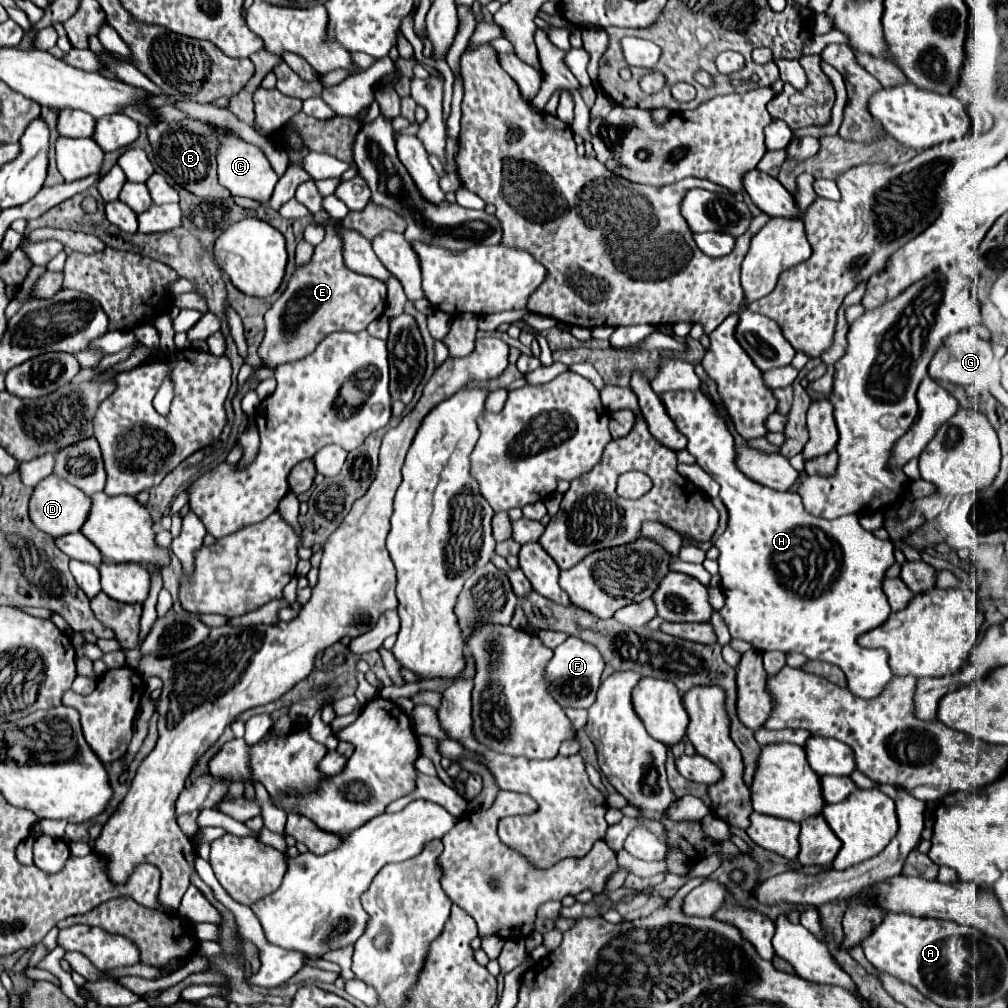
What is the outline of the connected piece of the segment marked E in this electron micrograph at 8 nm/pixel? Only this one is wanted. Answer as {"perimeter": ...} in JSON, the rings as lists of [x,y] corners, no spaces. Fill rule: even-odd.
{"perimeter":[[[320,211],[314,215],[314,221],[322,223],[326,229],[324,241],[314,249],[312,261],[294,271],[280,299],[264,315],[266,335],[258,347],[258,355],[268,369],[310,355],[316,345],[334,331],[366,329],[384,313],[386,307],[386,283],[354,273],[344,265],[342,249],[334,247],[334,229],[338,225],[330,223],[330,215]]]}

